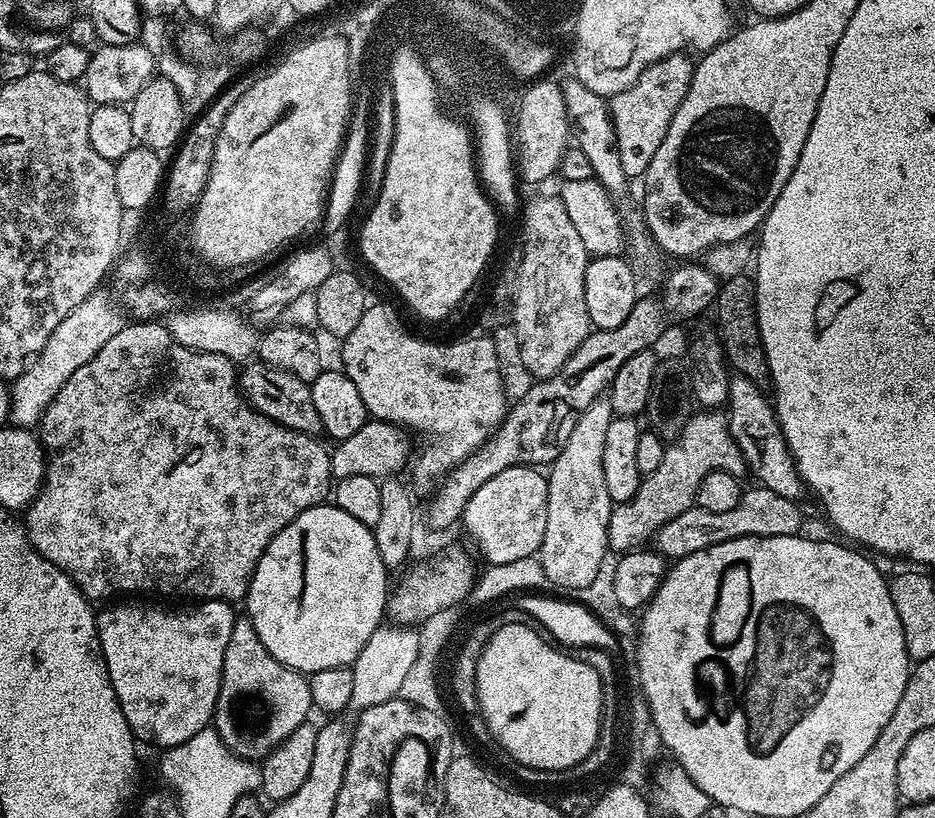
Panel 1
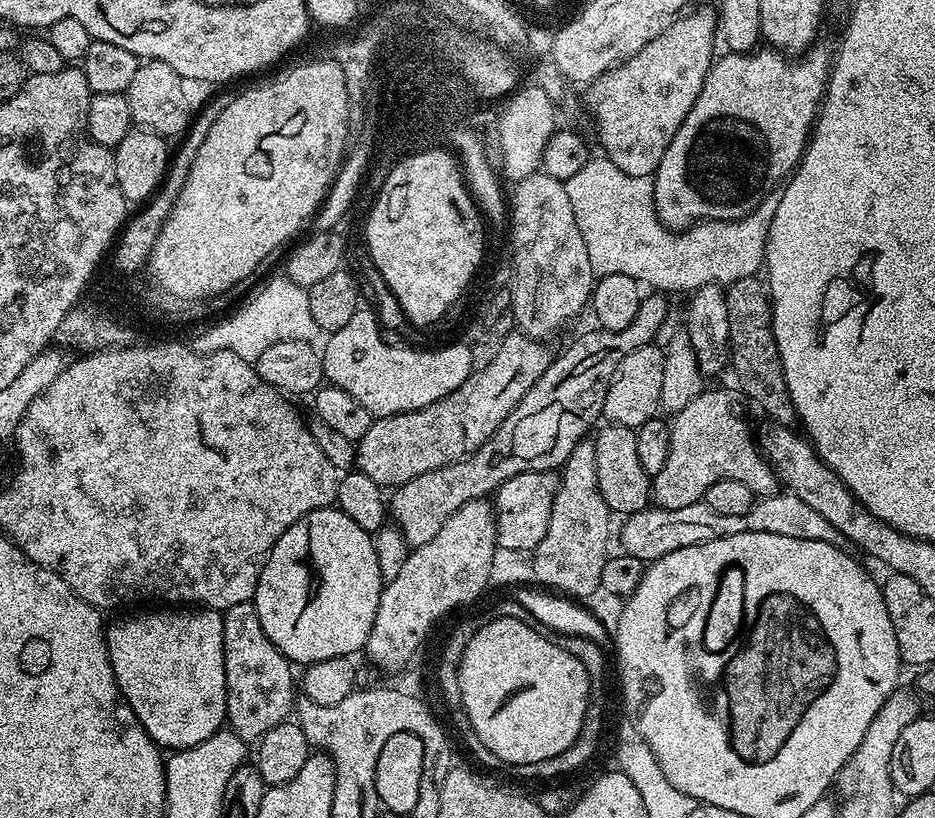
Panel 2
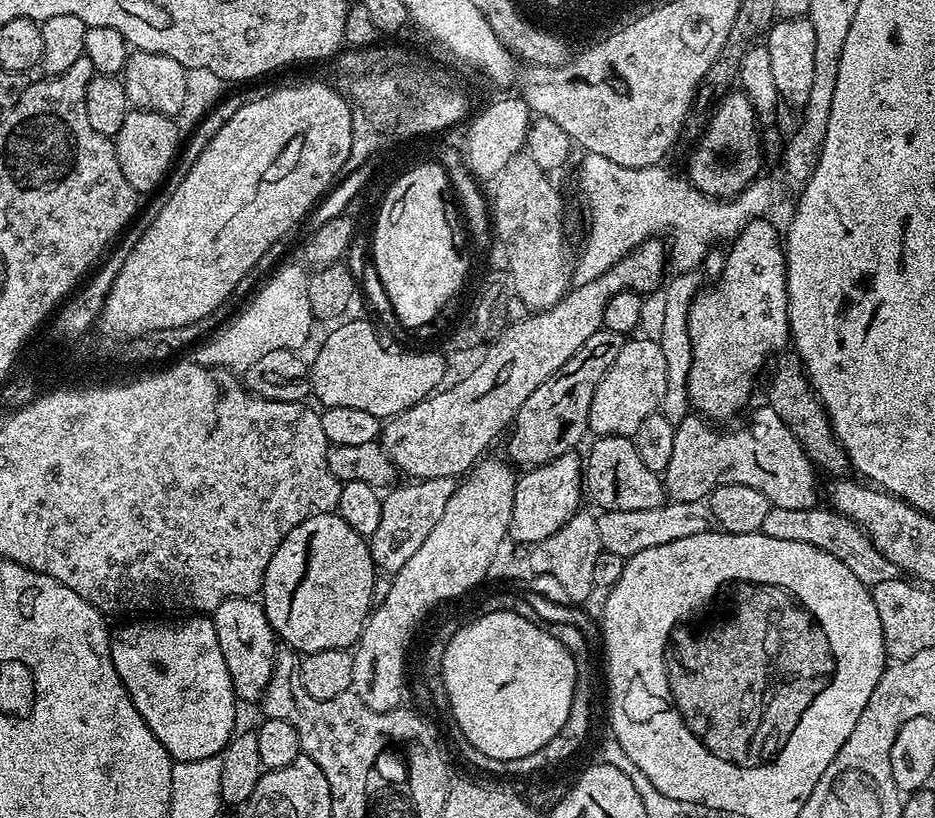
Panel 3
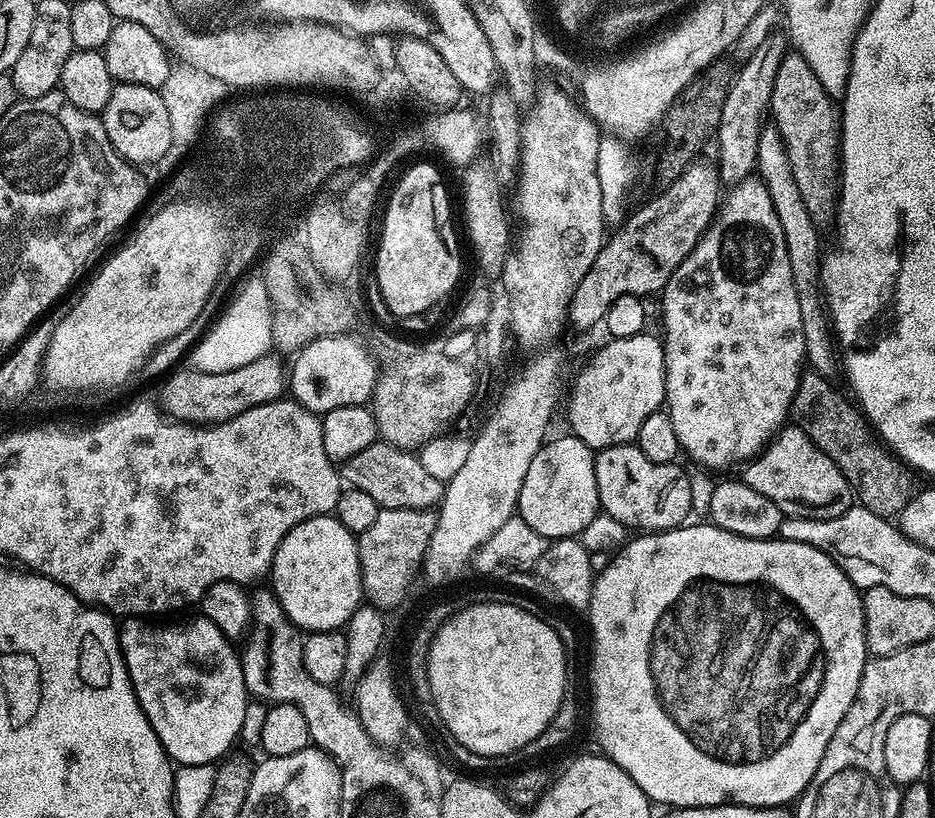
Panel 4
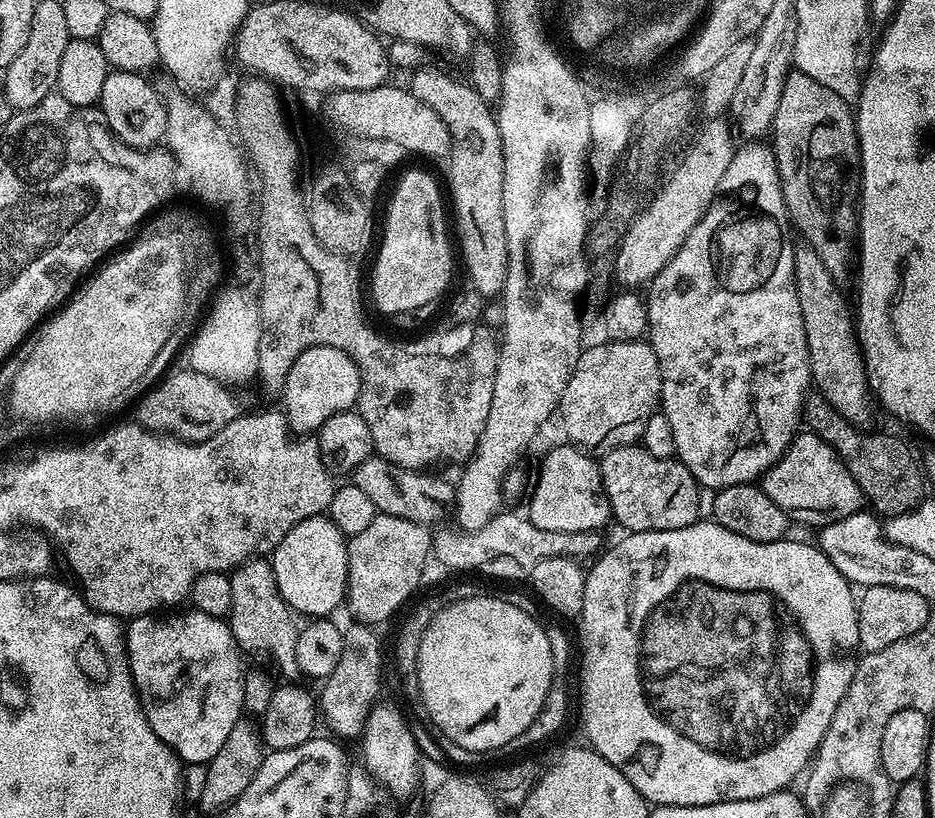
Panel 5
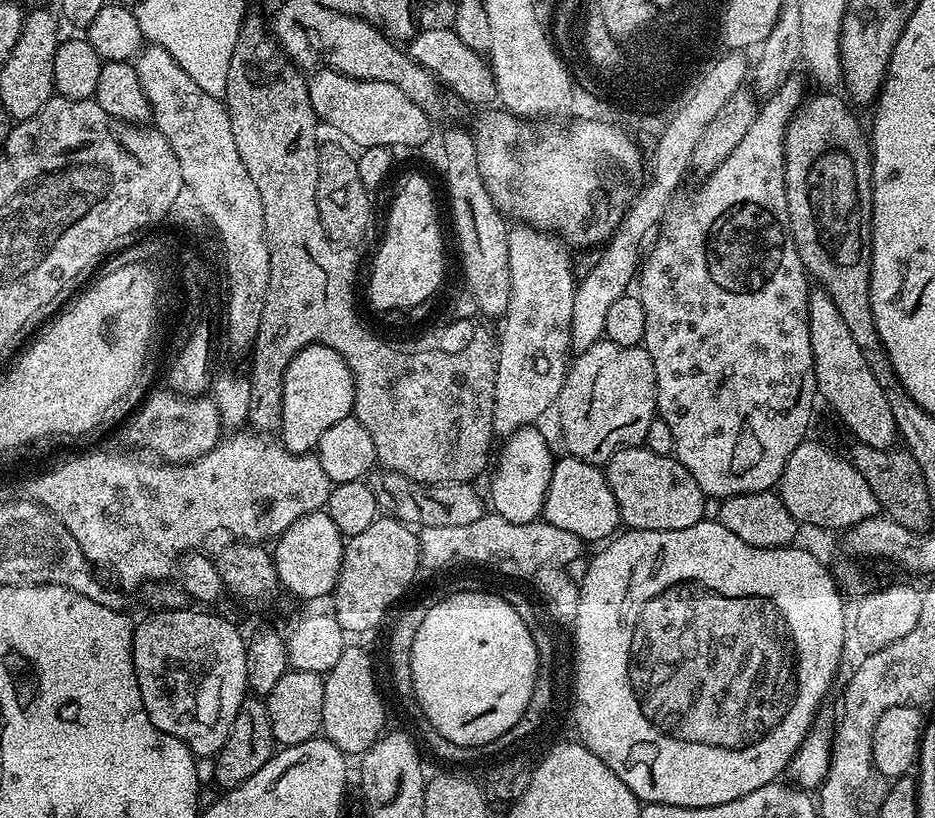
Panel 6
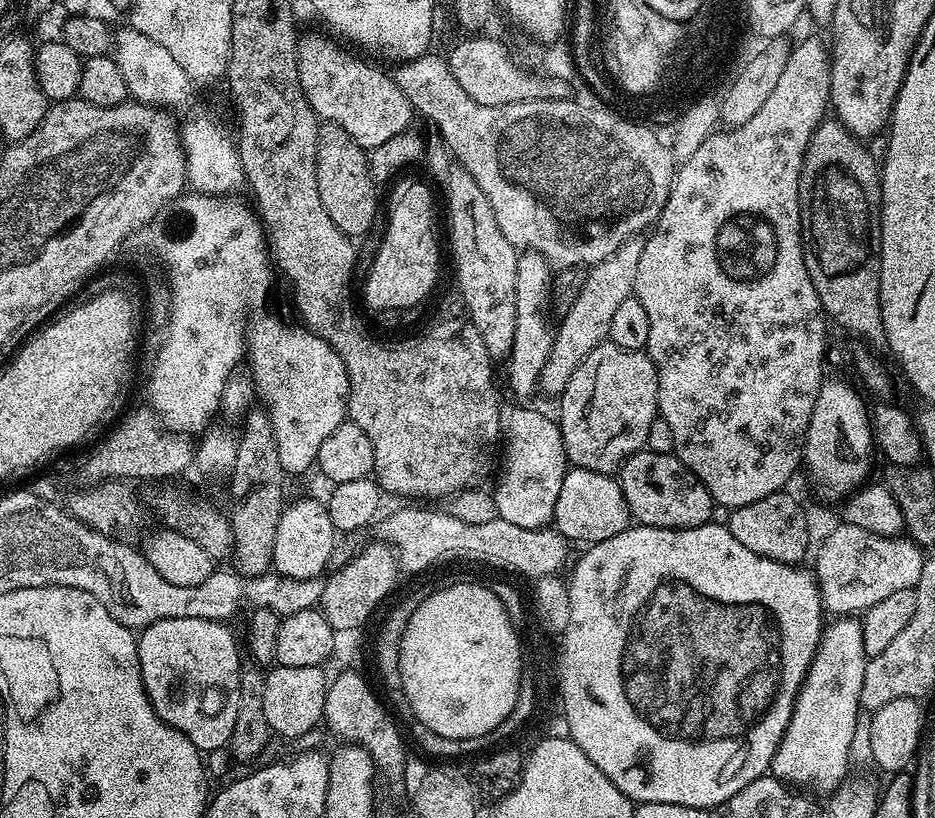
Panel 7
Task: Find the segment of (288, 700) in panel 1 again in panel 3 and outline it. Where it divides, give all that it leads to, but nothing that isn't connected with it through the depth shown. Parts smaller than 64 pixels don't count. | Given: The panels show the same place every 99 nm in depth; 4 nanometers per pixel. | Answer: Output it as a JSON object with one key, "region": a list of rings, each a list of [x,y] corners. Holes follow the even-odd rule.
{"region":[[[235,596],[224,600],[210,613],[214,630],[218,634],[218,646],[222,646],[222,658],[226,658],[226,670],[230,670],[232,685],[241,701],[259,701],[266,686],[272,681],[278,655],[278,637],[272,631],[259,599]]]}

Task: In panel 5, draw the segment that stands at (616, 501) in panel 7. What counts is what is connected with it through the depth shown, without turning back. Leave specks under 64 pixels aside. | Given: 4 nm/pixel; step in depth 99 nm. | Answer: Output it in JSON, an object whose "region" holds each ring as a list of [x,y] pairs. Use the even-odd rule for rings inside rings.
{"region":[[[563,443],[550,449],[540,464],[532,497],[528,500],[527,518],[538,526],[538,530],[577,532],[603,529],[603,524],[610,520],[610,509],[600,477],[600,465],[583,448]]]}

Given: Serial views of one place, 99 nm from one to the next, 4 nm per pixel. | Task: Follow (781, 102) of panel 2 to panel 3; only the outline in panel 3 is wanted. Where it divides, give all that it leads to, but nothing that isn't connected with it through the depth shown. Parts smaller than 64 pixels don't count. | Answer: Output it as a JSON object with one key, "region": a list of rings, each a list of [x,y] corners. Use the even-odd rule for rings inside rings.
{"region":[[[740,90],[729,91],[717,104],[700,136],[700,145],[688,156],[686,179],[693,188],[713,198],[735,198],[761,175],[758,119]]]}

